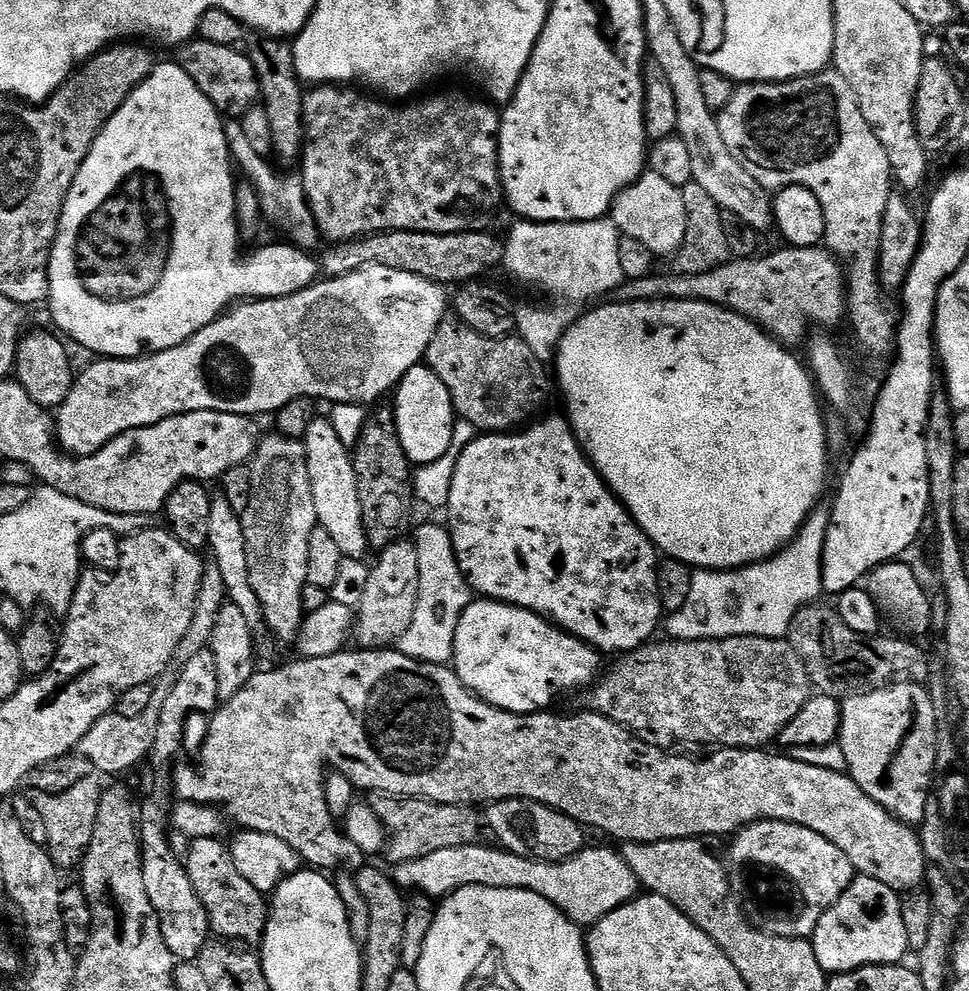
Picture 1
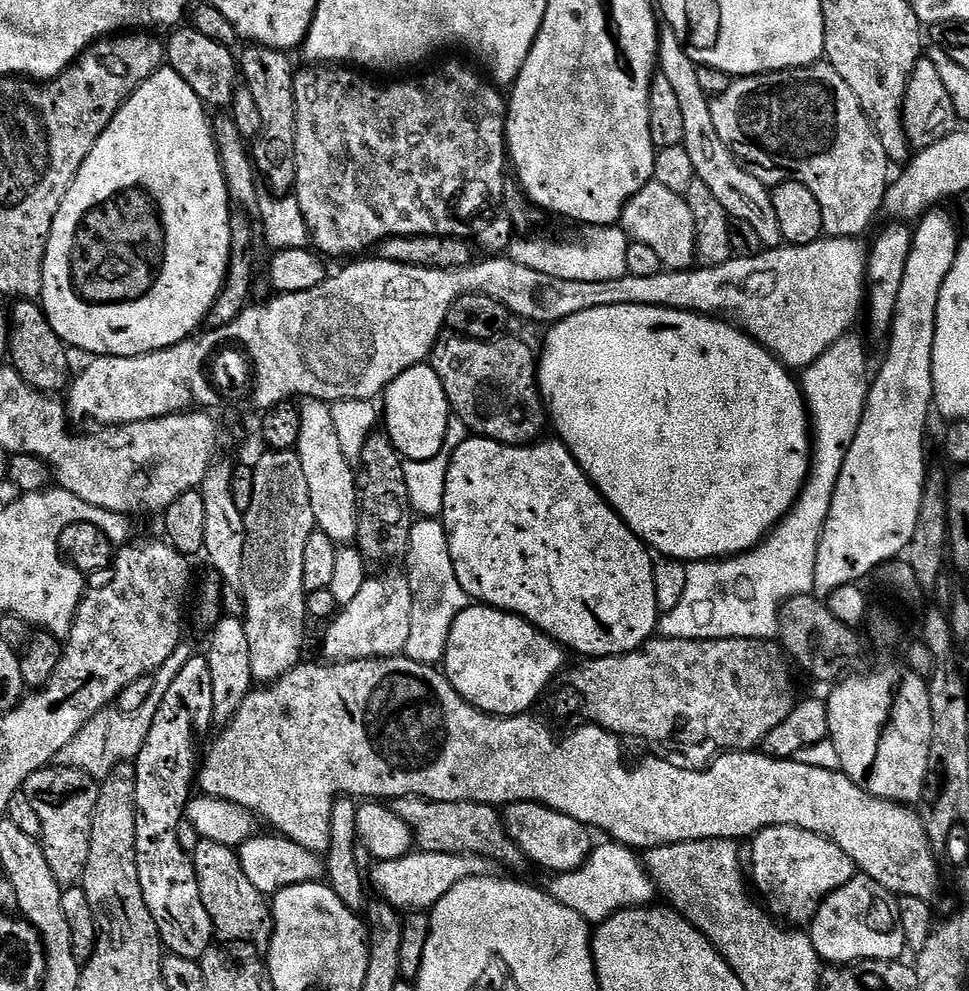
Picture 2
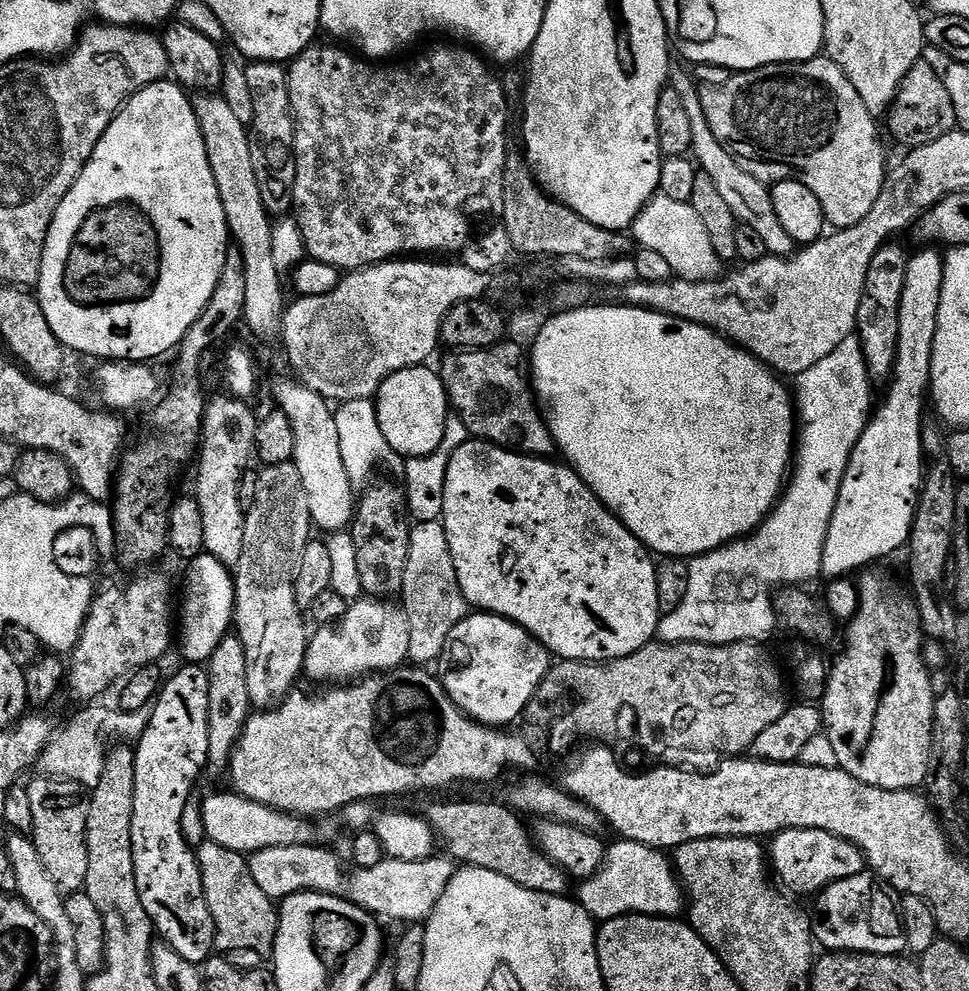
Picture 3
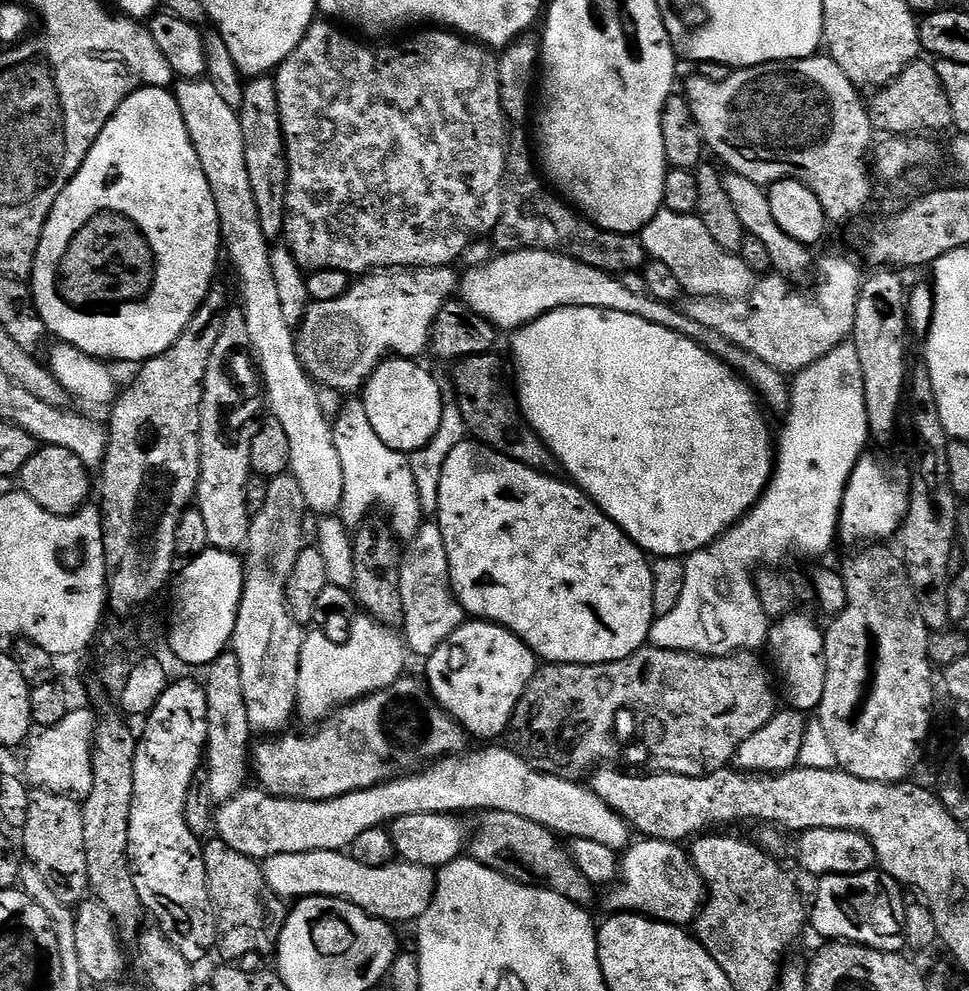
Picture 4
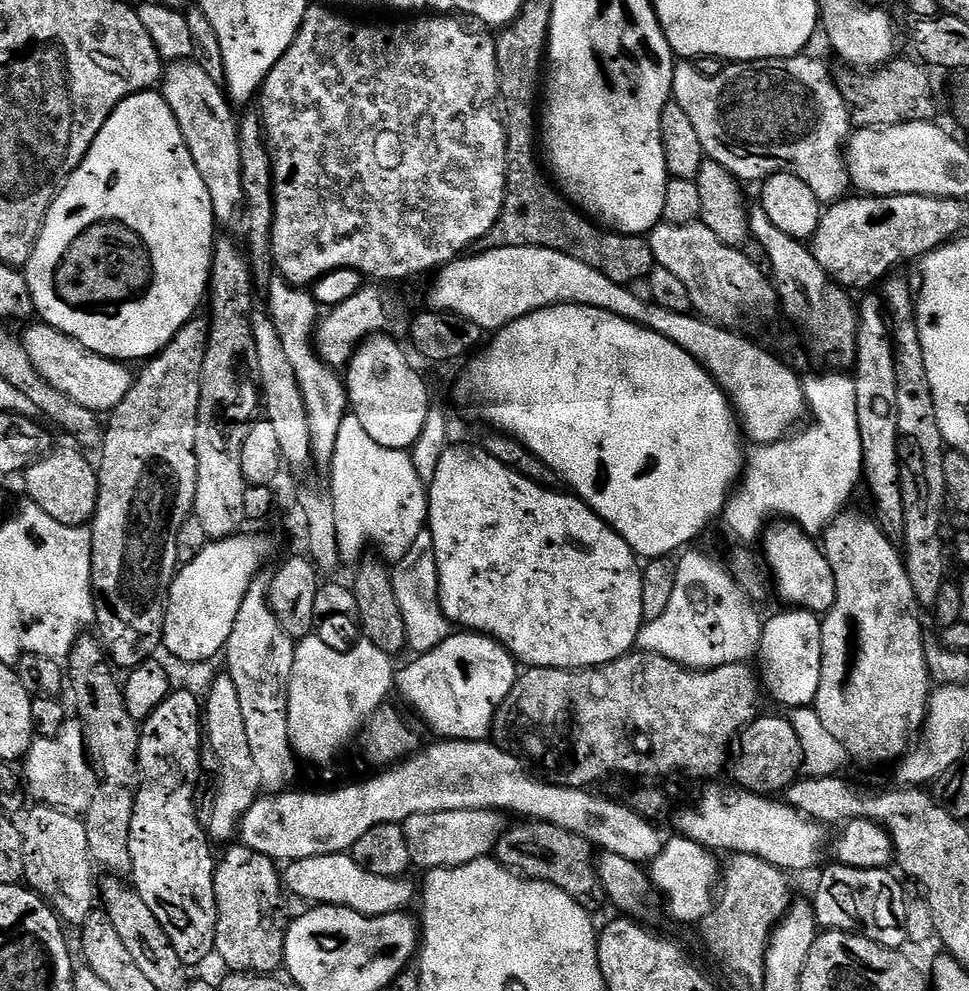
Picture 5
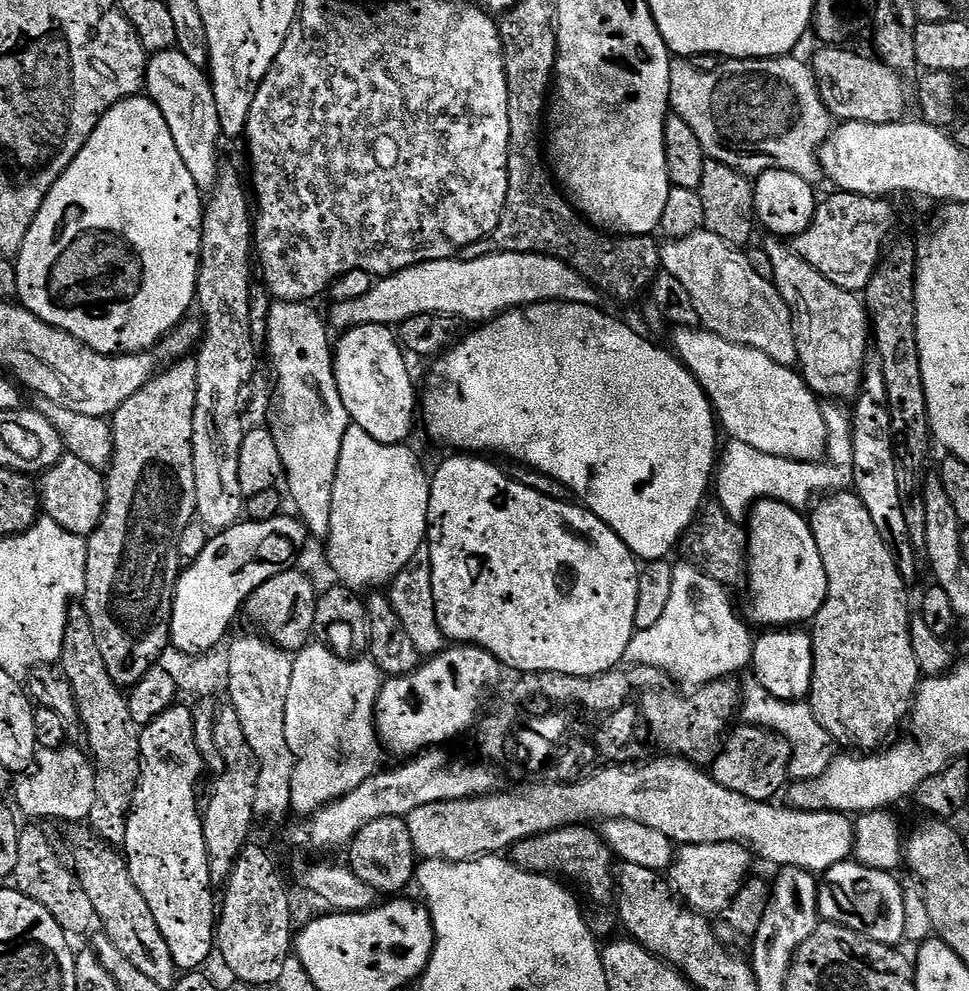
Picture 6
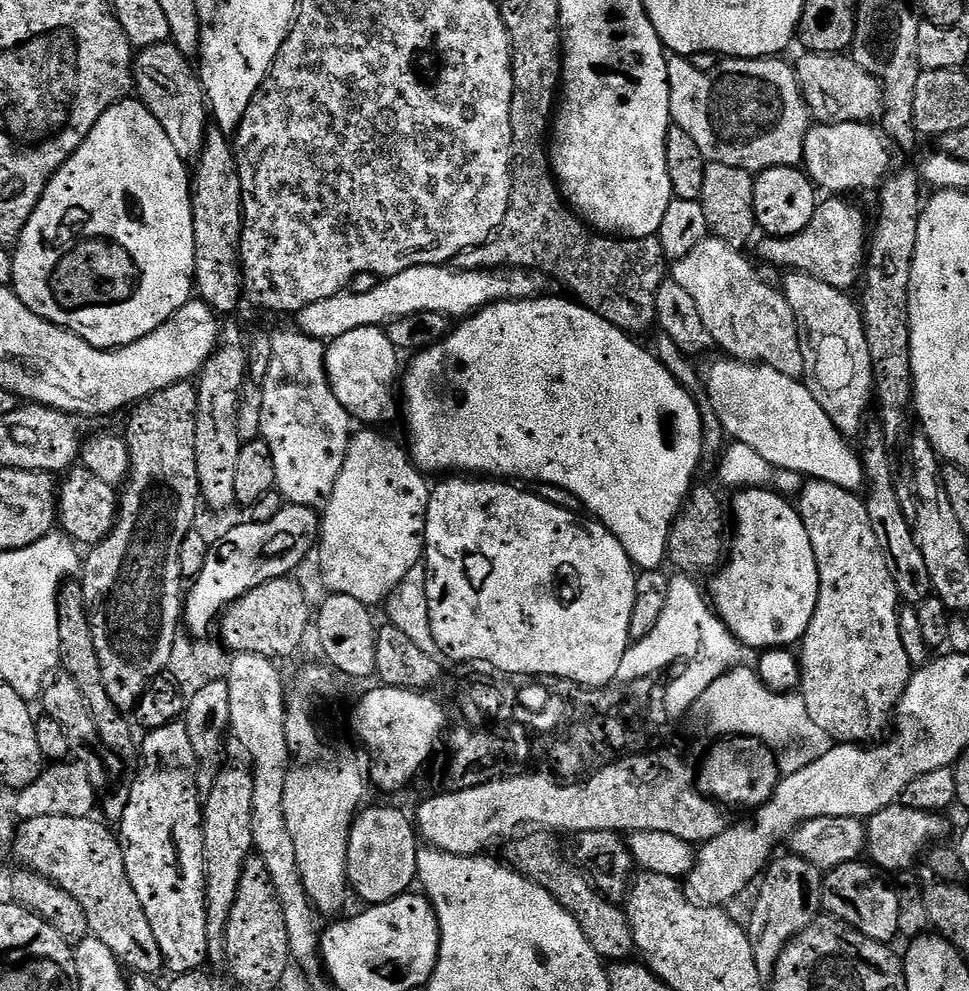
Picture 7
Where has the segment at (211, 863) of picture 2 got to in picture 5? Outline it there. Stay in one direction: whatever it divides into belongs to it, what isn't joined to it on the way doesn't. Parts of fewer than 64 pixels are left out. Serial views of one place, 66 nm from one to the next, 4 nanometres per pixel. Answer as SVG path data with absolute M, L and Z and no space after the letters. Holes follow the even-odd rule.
M236 842L231 845L232 849L225 854L224 857L219 857L218 863L215 865L216 873L214 874L214 894L216 895L216 946L214 949L215 955L221 956L224 959L224 964L228 970L232 972L250 972L253 974L272 974L279 969L284 963L284 934L288 931L290 923L290 915L284 909L284 896L286 897L286 889L282 883L281 873L278 871L277 861L266 858L266 854L258 854L254 850L244 847L243 844Z

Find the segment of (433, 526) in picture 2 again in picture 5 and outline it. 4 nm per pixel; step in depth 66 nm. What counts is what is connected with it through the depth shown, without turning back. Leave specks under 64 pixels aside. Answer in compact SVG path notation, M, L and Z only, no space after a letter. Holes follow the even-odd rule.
M425 530L414 538L414 546L404 557L391 569L392 581L394 582L394 594L398 598L398 607L402 609L402 622L404 623L404 638L409 649L413 648L413 653L429 652L440 647L442 642L450 635L450 621L440 605L440 575L436 565L436 555L432 549L432 534Z

